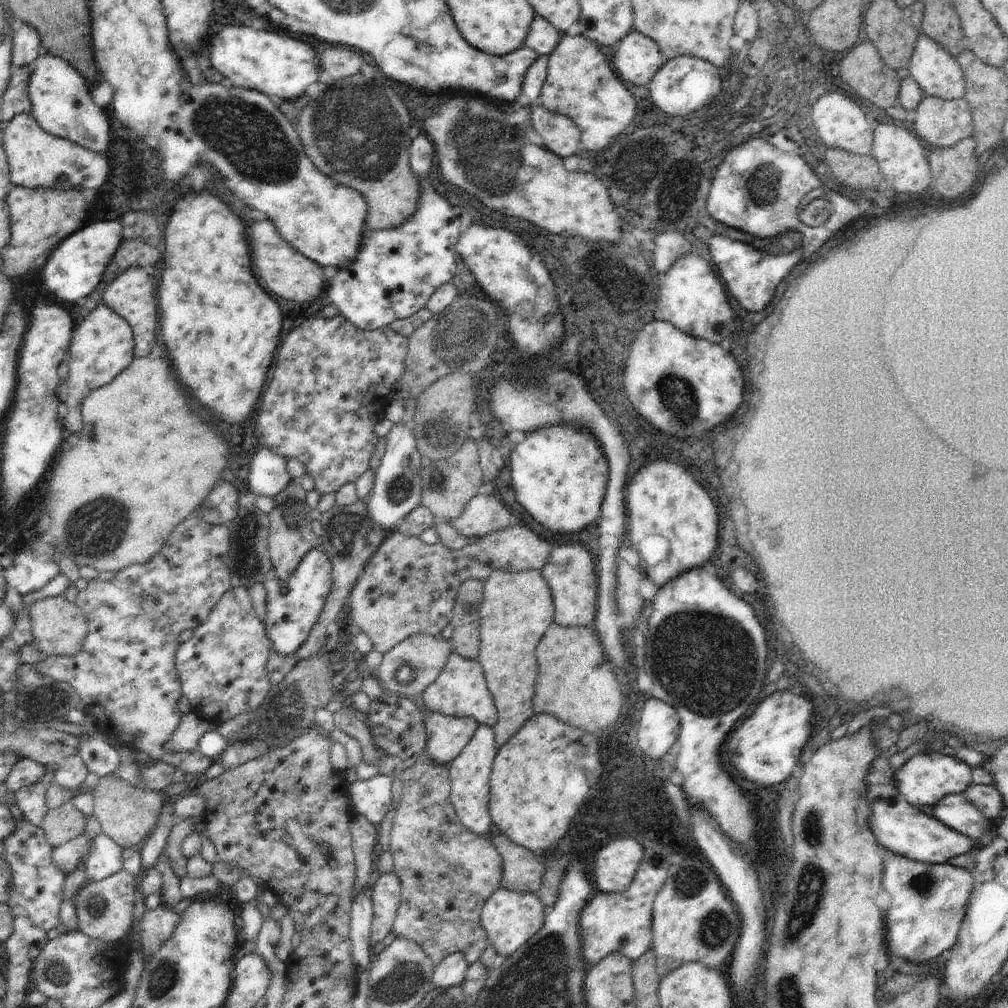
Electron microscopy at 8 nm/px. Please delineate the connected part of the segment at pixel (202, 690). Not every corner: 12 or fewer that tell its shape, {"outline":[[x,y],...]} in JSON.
{"outline":[[228,590],[177,651],[192,710],[219,724],[273,688],[249,590]]}

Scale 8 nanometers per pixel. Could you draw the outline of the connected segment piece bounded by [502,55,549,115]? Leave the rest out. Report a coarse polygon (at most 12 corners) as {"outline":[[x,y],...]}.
{"outline":[[539,55],[528,68],[522,92],[514,104],[504,104],[507,115],[540,96],[548,74],[549,55]]}

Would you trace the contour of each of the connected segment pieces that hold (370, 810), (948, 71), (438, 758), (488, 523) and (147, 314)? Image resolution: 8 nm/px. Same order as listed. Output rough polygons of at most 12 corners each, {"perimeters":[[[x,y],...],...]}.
{"perimeters":[[[393,778],[349,786],[354,815],[379,826],[392,806]],[[924,34],[907,69],[925,97],[964,97],[956,58]],[[472,717],[425,718],[423,757],[449,765],[478,730]],[[493,494],[474,496],[451,522],[466,538],[506,530],[513,516]],[[144,268],[122,272],[103,304],[132,328],[135,357],[152,352],[158,328],[154,282]]]}

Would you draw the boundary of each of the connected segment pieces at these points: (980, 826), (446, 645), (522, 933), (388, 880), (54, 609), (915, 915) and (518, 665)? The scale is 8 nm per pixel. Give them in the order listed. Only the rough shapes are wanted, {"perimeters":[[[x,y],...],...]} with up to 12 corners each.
{"perimeters":[[[963,793],[941,799],[934,817],[981,843],[997,822],[984,817]],[[409,636],[374,675],[384,691],[420,696],[438,678],[450,640]],[[501,887],[481,928],[508,958],[544,926],[544,903]],[[393,872],[369,890],[375,915],[372,946],[390,933],[402,900]],[[64,595],[30,606],[31,644],[75,656],[87,621]],[[896,855],[888,958],[918,966],[952,949],[973,874]],[[541,569],[495,570],[480,650],[499,749],[534,716],[555,606]]]}

